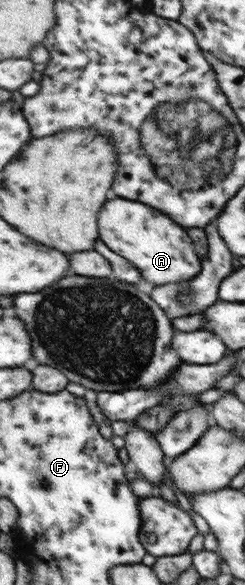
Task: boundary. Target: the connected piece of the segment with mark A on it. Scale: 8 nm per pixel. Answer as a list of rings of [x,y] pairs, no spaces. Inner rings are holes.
[[[114,198],[106,208],[102,208],[100,216],[100,232],[102,240],[120,256],[128,258],[144,276],[144,280],[162,286],[172,282],[192,280],[200,274],[202,262],[194,250],[192,238],[186,228],[176,224],[170,216],[146,206],[142,202],[132,202],[124,198]]]

